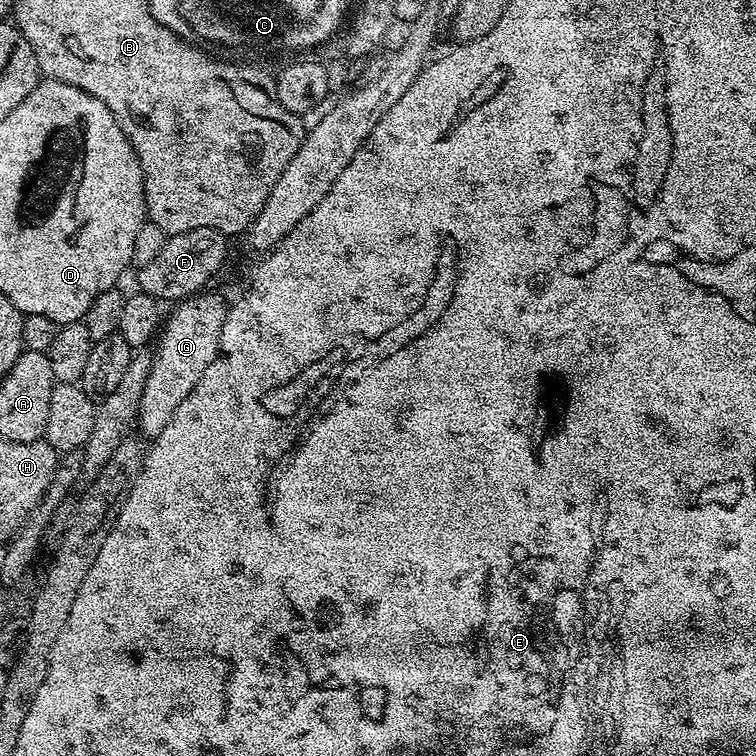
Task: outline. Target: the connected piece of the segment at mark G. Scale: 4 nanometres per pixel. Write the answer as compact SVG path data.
M212 291L198 292L195 296L179 301L173 307L176 309L169 316L167 313L163 321L162 331L154 344L152 369L146 378L138 417L138 428L148 438L155 438L166 426L166 422L174 418L174 410L182 406L186 394L190 394L194 386L198 386L198 378L206 374L206 366L210 366L210 362L214 362L220 353L222 322L226 322L230 304Z

